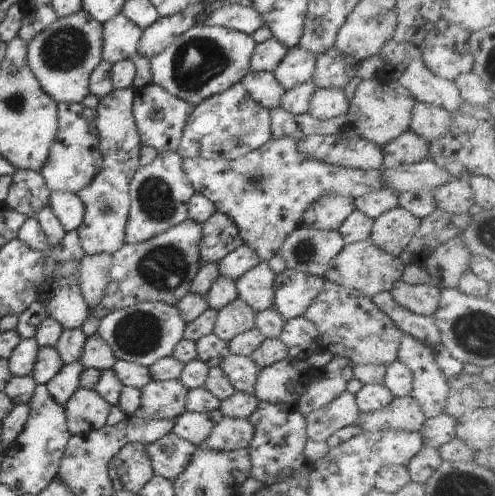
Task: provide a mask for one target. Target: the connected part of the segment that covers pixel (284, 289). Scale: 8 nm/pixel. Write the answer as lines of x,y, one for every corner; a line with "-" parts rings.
292,272
276,275
274,309
285,322
303,317
325,281
322,277

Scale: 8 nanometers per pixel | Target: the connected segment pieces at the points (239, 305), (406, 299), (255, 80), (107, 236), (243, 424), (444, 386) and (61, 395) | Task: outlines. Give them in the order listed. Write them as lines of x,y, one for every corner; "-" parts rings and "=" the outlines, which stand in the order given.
235,299
217,311
213,334
224,343
255,328
256,313
241,299
=
396,282
389,293
391,298
416,315
432,317
439,306
441,290
428,284
410,285
=
249,71
241,84
255,102
268,110
279,107
285,94
272,71
=
114,89
109,96
100,100
100,105
95,111
101,162
92,183
77,193
84,204
85,216
76,232
85,255
114,254
125,244
125,227
131,204
129,185
134,174
141,168
139,160
142,144
132,113
135,97
133,89
=
224,417
212,428
212,433
202,446
216,451
247,449
253,435
254,428
247,418
=
405,334
402,338
398,359
412,374
411,395
427,418
443,413
449,394
447,379
441,374
426,344
=
78,361
63,365
60,372
45,385
49,396
59,406
64,407
72,399
78,388
80,388
78,385
83,370
84,368

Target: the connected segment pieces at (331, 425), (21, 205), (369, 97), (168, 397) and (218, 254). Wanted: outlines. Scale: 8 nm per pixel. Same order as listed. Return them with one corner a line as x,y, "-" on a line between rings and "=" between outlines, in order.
344,391
328,406
305,417
307,439
314,442
326,441
335,431
354,424
359,414
355,396
=
20,169
13,175
5,204
28,218
48,204
49,194
39,172
=
376,77
363,80
352,96
347,125
362,139
384,147
389,141
408,131
416,100
397,81
380,82
=
179,379
151,381
141,389
141,406
134,414
143,420
174,419
184,413
187,389
=
218,212
201,225
201,234
199,252
205,263
219,263
244,244
234,222
227,215

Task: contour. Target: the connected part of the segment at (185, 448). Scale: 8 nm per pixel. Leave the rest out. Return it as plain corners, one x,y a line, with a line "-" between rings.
170,432
147,446
154,473
164,479
176,479
188,466
196,447

